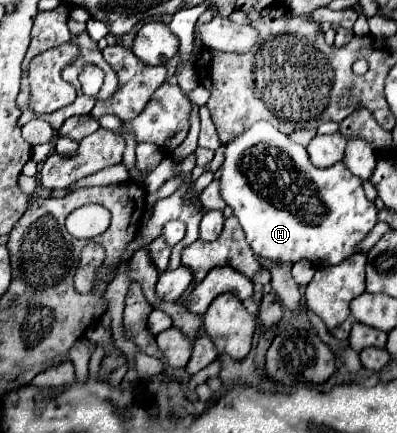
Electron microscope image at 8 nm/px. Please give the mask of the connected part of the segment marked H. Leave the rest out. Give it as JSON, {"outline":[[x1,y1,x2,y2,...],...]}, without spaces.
{"outline":[[257,122,233,138,225,146,225,160,221,164,221,198,233,208,241,222,247,242,257,258,271,262,309,260,315,266,339,264,355,252,355,246,377,224,377,208,365,198,363,182,353,176,341,162,329,168,315,168,301,144,289,140,269,122]]}

